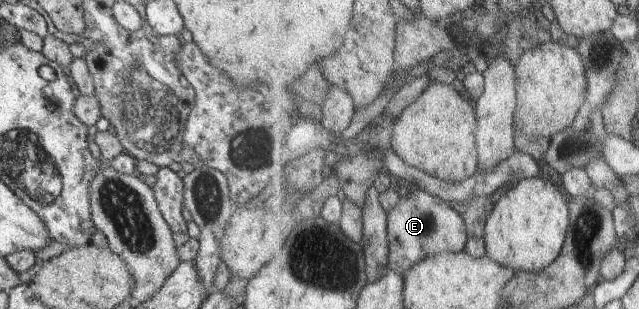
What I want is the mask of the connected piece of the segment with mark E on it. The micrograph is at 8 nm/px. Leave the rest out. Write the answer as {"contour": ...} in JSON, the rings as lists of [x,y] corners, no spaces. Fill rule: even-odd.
{"contour":[[[412,187],[409,196],[401,199],[390,212],[390,268],[406,275],[409,268],[429,256],[467,251],[471,238],[467,220],[450,201],[428,190]]]}

